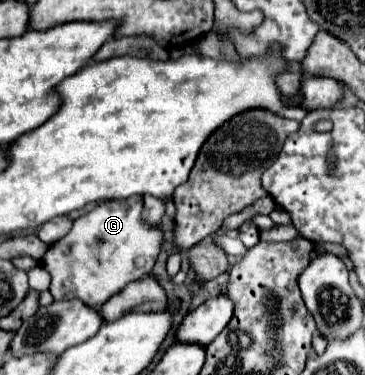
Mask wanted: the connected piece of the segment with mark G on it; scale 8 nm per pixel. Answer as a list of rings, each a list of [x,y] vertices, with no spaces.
[[[142,198],[108,200],[80,216],[72,230],[48,248],[42,258],[42,266],[52,276],[50,294],[54,300],[80,298],[88,306],[102,306],[126,284],[152,272],[164,244],[164,234],[160,224],[148,224],[142,218],[142,210]]]

